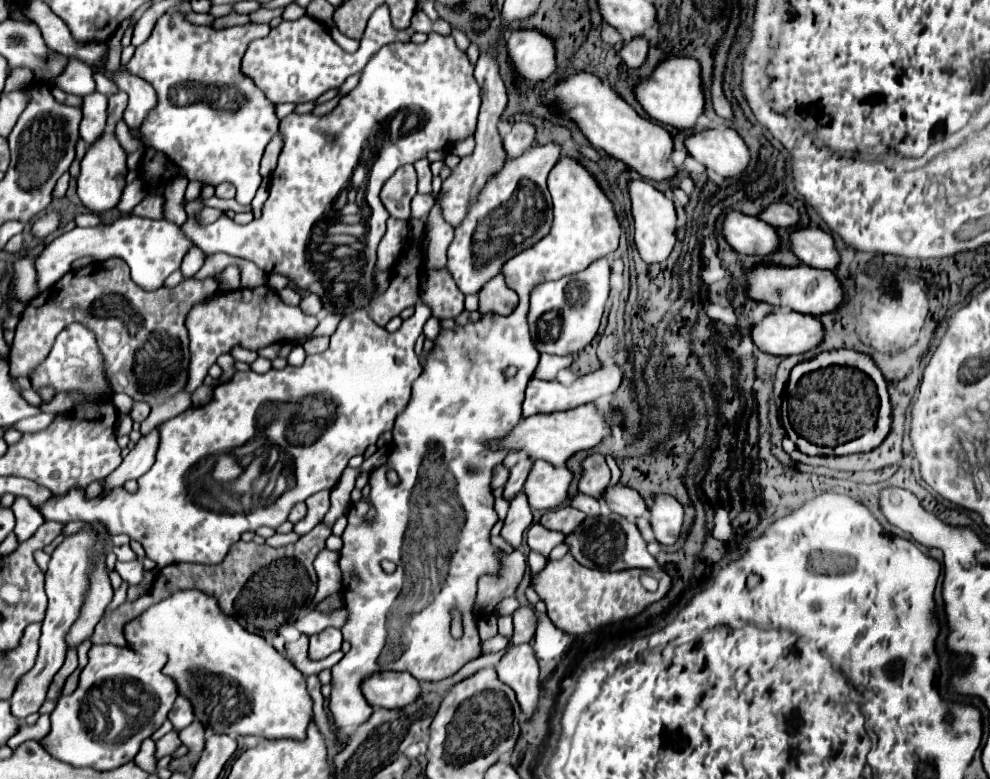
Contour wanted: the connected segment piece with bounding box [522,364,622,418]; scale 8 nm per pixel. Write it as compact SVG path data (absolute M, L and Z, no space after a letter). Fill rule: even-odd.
M610 366L606 370L596 370L592 374L586 374L578 380L574 380L570 386L564 386L556 380L552 382L546 382L546 380L538 380L538 378L532 378L528 382L528 388L526 388L526 400L522 404L522 416L528 418L528 416L534 416L534 414L550 414L550 412L558 412L558 410L570 410L570 408L576 408L576 406L582 406L582 404L590 404L594 402L596 398L600 396L610 396L616 392L616 388L620 386L622 382L622 368L620 366Z

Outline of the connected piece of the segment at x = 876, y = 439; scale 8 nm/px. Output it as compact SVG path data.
M880 402L880 412L876 414L876 426L874 428L870 426L868 432L864 432L862 436L858 436L854 440L852 438L850 440L844 438L844 454L868 452L868 450L872 450L872 448L876 448L876 446L880 446L884 442L884 438L890 432L890 422L892 422L892 414L890 414L888 406L890 404Z

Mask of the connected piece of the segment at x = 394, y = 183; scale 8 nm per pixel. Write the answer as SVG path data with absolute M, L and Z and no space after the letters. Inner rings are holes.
M412 164L398 168L380 192L380 200L388 214L398 220L410 218L410 202L416 196L416 170Z

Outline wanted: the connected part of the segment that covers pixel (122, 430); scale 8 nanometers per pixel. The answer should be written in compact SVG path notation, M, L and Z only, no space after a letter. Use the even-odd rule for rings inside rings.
M120 414L118 416L118 424L116 424L116 434L118 436L128 436L132 430L133 420L128 414Z

